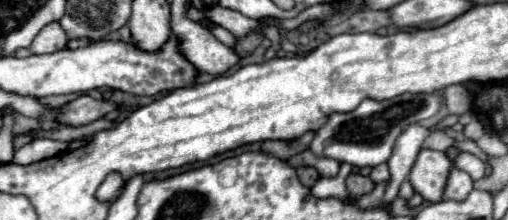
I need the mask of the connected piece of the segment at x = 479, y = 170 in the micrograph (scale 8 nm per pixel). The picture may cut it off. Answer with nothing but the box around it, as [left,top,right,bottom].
[454,152,486,180]

